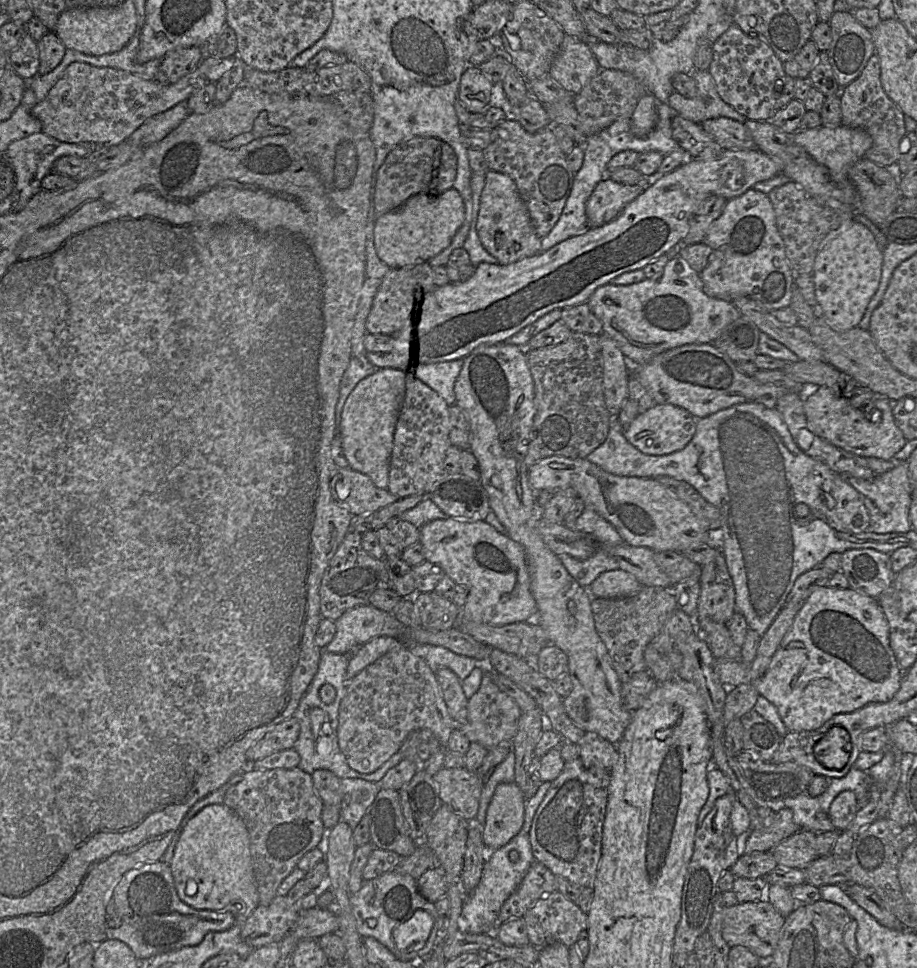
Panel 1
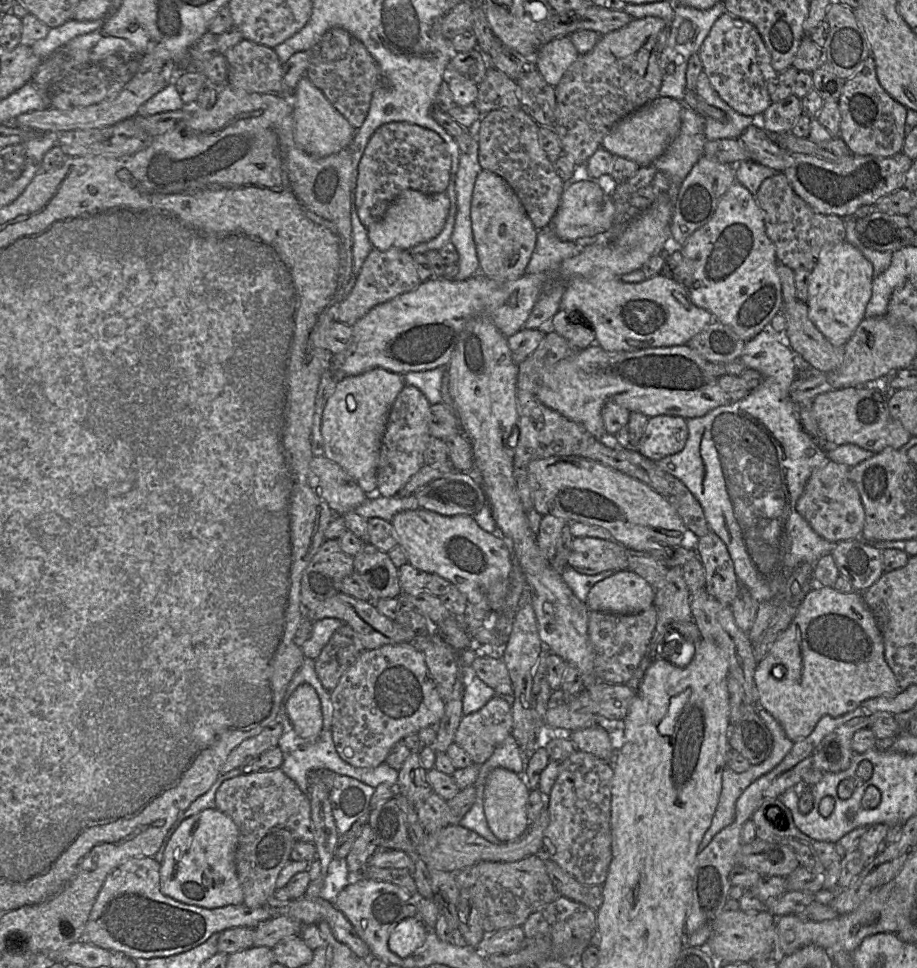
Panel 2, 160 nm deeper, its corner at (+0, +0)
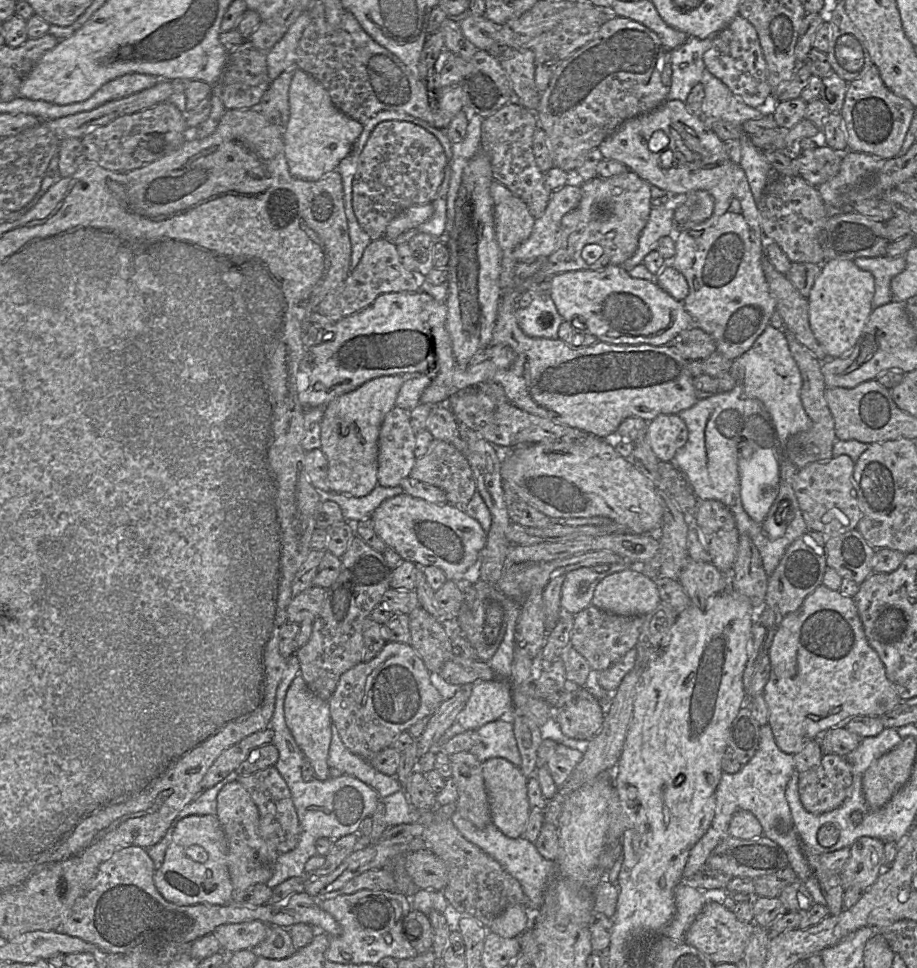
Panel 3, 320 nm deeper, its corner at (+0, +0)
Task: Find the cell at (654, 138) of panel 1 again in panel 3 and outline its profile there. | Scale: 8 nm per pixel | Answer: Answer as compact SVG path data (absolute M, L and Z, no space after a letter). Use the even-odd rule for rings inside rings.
M672 195L664 204L651 209L647 224L640 233L637 250L621 265L626 271L643 263L644 258L657 249L660 238L675 234L674 211L685 196Z

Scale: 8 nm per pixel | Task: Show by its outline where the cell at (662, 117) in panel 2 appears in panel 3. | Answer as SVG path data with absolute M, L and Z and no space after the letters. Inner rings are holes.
M667 99L655 110L626 120L599 145L599 149L603 159L624 163L630 171L669 195L687 195L704 190L712 196L714 210L709 219L701 223L688 223L675 231L675 255L670 263L688 282L689 292L683 304L694 319L693 326L709 334L716 344L717 352L727 359L734 361L743 355L764 332L776 311L776 300L762 268L767 241L760 224L758 202L753 197L744 170L731 161L724 142L711 127L702 118L691 113L681 100ZM657 130L664 131L669 138L667 149L673 153L673 165L668 169L661 166L662 153L654 153L649 148L651 135Z

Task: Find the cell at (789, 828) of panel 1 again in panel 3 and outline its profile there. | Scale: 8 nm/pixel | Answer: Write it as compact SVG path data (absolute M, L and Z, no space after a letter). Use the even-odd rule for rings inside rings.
M823 754L819 765L799 773L801 802L813 813L832 811L849 795L852 781L852 766L845 756Z

